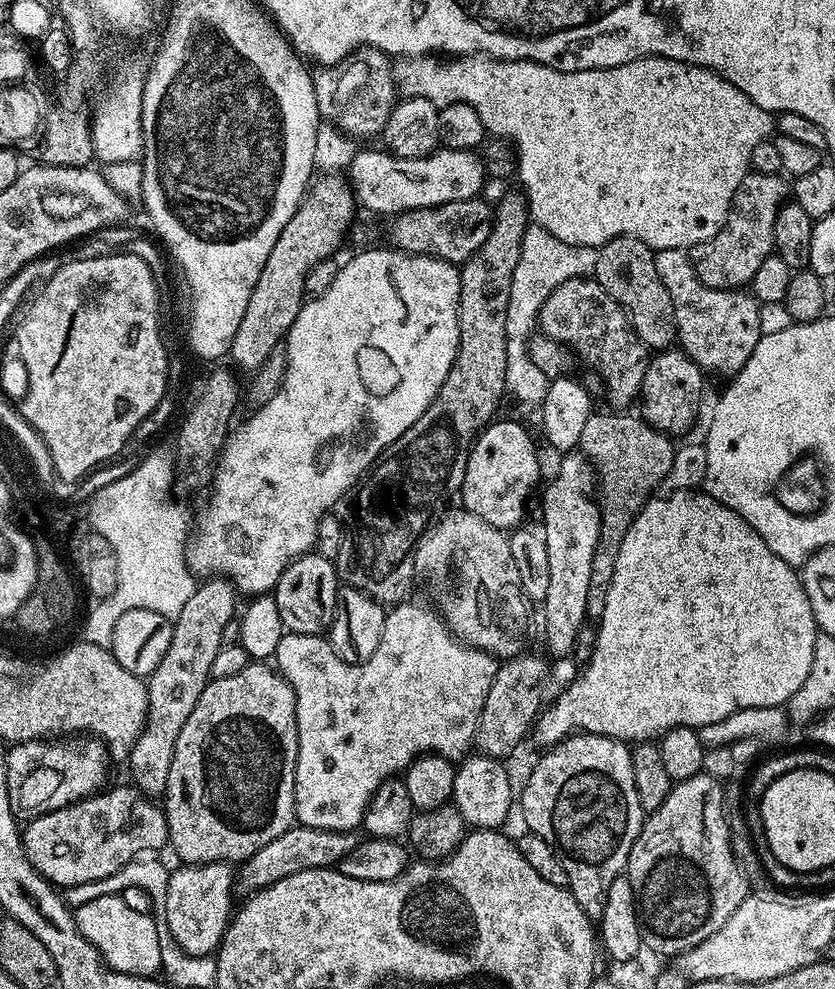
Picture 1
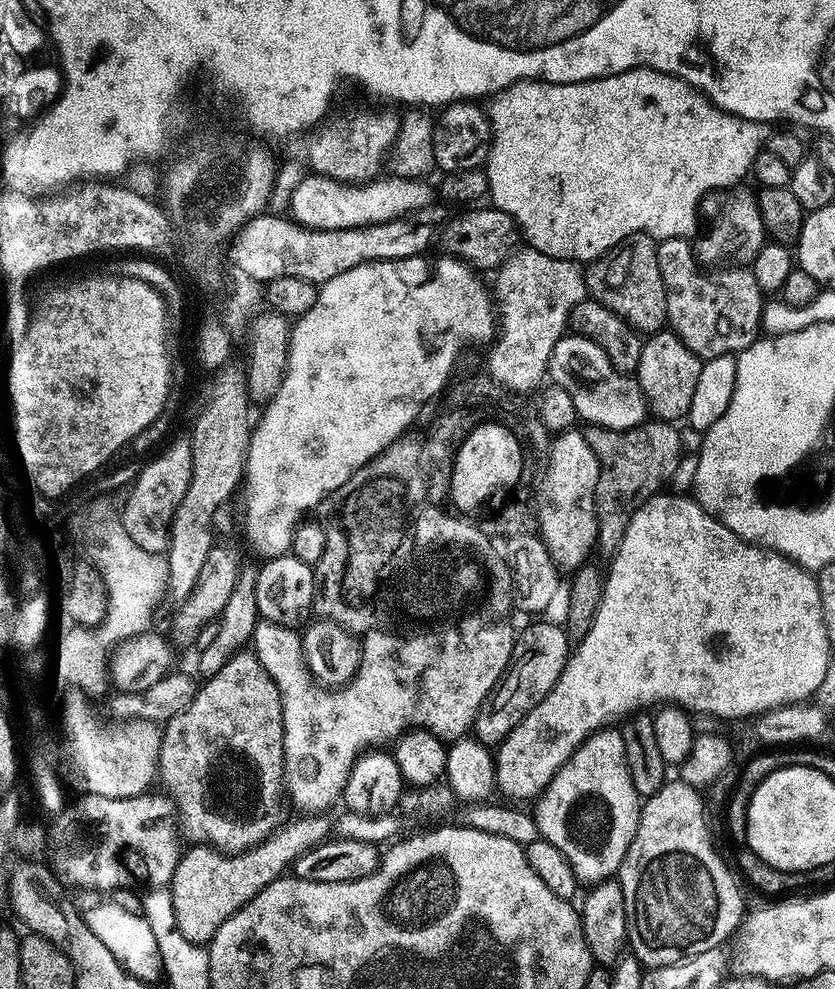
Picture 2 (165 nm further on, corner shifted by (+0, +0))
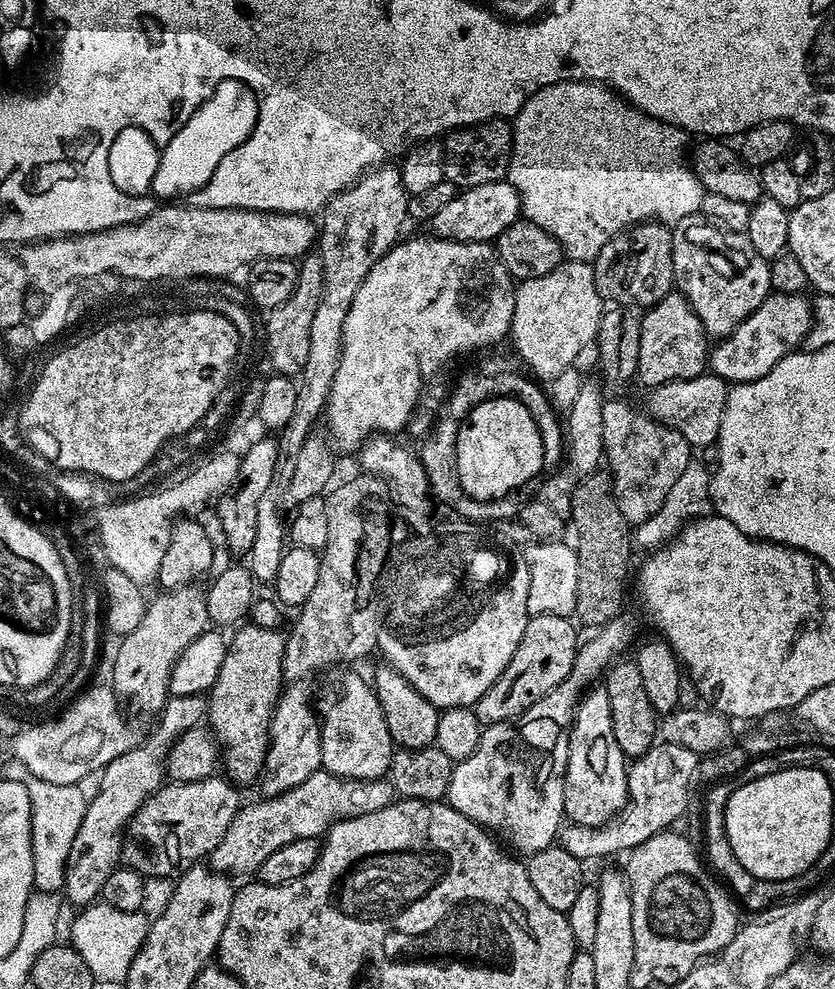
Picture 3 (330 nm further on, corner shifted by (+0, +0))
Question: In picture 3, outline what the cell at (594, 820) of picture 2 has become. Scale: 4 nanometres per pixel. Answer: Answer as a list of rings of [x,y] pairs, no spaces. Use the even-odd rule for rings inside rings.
[[[592,686],[580,697],[568,739],[568,765],[564,771],[564,815],[573,824],[595,826],[612,820],[628,800],[626,757],[614,738],[610,698],[603,686]]]

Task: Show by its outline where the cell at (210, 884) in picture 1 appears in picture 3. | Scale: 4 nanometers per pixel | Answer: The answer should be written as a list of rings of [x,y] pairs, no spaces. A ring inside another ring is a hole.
[[[323,770],[315,772],[306,778],[306,782],[294,786],[294,790],[283,792],[281,796],[260,798],[257,804],[245,803],[236,813],[234,822],[230,822],[222,842],[218,842],[210,855],[210,867],[215,872],[233,877],[244,876],[247,872],[259,873],[262,862],[266,862],[266,858],[270,858],[270,854],[281,846],[302,838],[314,840],[323,837],[339,820],[374,814],[374,810],[386,810],[386,806],[395,804],[397,799],[396,787],[388,778],[351,780]]]

